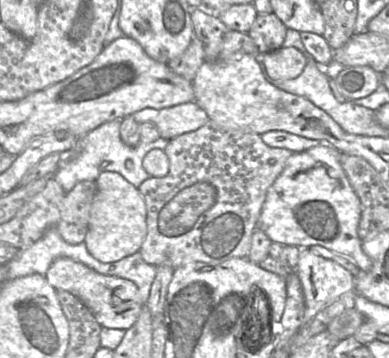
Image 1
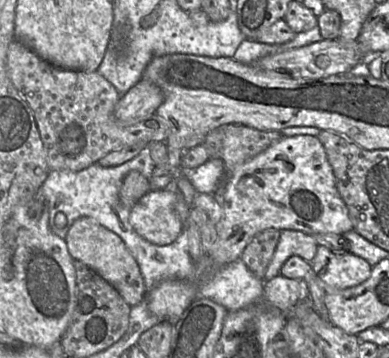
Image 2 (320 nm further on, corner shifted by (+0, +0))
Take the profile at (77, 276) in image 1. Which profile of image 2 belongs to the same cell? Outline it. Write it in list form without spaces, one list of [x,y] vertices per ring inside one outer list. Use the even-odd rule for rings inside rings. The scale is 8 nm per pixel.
[[[80,217],[71,225],[64,239],[71,257],[111,284],[129,306],[136,306],[146,297],[144,279],[139,266],[117,234],[89,217]]]

